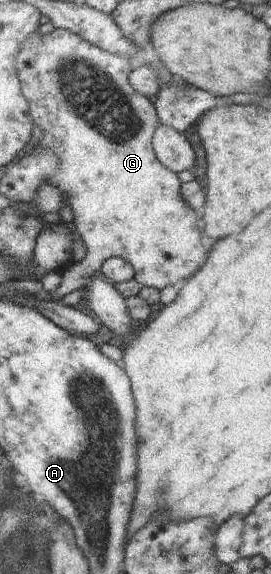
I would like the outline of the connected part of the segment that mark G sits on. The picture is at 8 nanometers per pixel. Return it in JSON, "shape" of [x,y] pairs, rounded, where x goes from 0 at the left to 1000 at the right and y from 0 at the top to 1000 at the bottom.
{"shape":[[[203,51],[188,57],[148,63],[140,56],[129,56],[122,63],[107,64],[89,80],[77,84],[74,96],[63,98],[63,125],[74,125],[77,150],[89,155],[89,166],[107,176],[107,185],[118,190],[118,202],[125,214],[144,220],[159,228],[159,242],[137,258],[151,265],[196,258],[210,268],[225,274],[225,296],[214,303],[196,303],[181,310],[181,317],[225,331],[232,345],[244,355],[262,364],[269,373],[266,387],[277,390],[280,404],[303,413],[310,425],[321,432],[317,448],[299,455],[277,455],[262,460],[247,472],[229,477],[229,493],[221,500],[196,509],[203,521],[210,516],[247,516],[262,509],[288,509],[299,503],[317,503],[332,497],[332,490],[373,476],[376,460],[417,448],[458,449],[469,456],[480,456],[502,474],[502,490],[528,500],[579,502],[579,505],[601,505],[601,502],[624,502],[624,498],[649,500],[668,488],[690,488],[705,484],[734,467],[749,467],[749,460],[764,456],[764,443],[771,436],[756,432],[749,425],[749,408],[742,408],[745,383],[727,380],[727,369],[716,362],[705,362],[690,352],[683,352],[679,341],[668,341],[668,314],[653,307],[638,294],[616,293],[579,272],[576,260],[568,258],[568,235],[579,223],[590,221],[590,202],[579,202],[576,181],[542,167],[528,167],[517,160],[506,160],[502,153],[491,153],[483,146],[483,131],[502,117],[502,111],[461,101],[461,98],[439,98],[421,91],[395,91],[384,84],[365,84],[354,77],[306,70],[295,63],[269,59],[240,51]]]}

